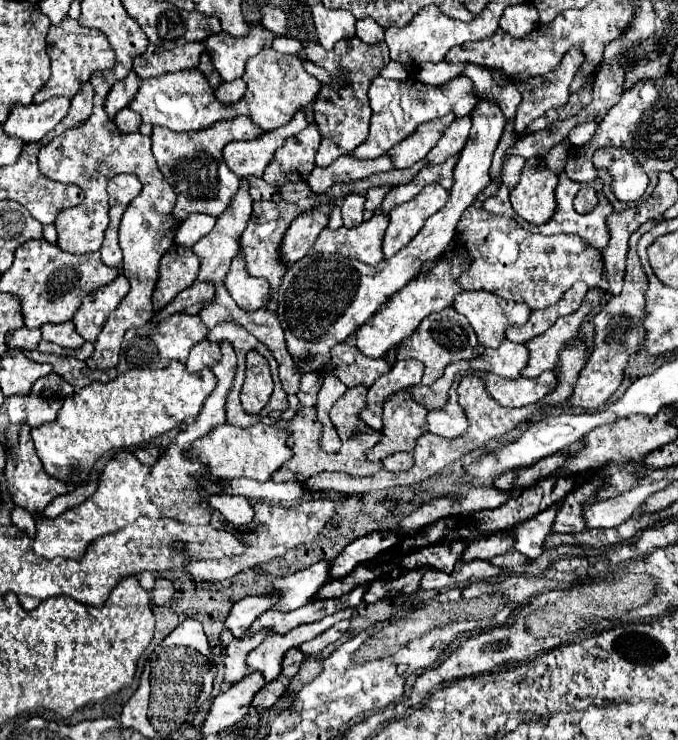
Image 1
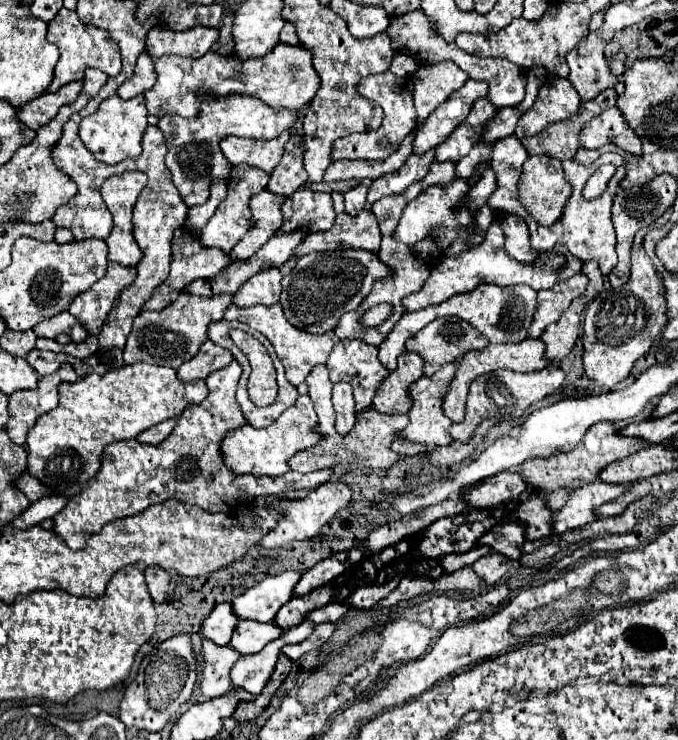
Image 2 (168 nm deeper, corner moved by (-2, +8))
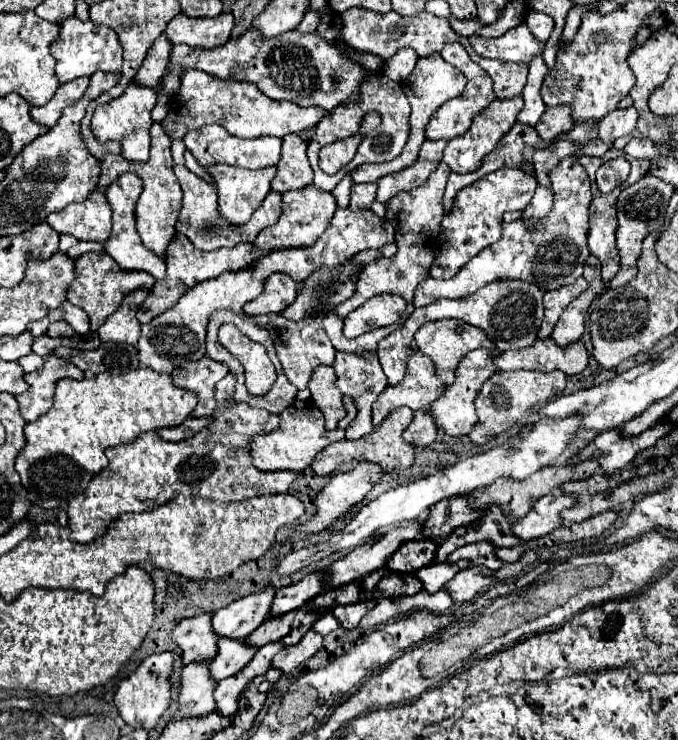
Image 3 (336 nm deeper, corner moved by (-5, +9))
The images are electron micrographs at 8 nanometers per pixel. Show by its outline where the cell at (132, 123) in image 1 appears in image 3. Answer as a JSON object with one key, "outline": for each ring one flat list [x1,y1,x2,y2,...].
{"outline":[[132,80,120,98,112,100,110,104,96,106,94,116,92,116,92,132,100,142,118,140,122,144,124,158,146,162,148,152,150,152,150,136,148,136,150,126,152,126,150,112,154,106,156,106,156,90,144,88,142,84,136,84,136,80]]}

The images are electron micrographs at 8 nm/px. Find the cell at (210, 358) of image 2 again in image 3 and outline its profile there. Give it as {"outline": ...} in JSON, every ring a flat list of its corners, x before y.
{"outline":[[204,356,198,362,188,362,184,368,176,368,172,372,172,382,176,388,196,392,198,404,194,416,212,416,212,412,216,410,216,382,226,374,228,370,222,364,216,364,214,360,208,360]]}

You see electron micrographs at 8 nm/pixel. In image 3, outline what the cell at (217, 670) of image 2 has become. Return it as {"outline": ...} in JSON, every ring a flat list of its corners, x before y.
{"outline":[[188,664,182,668,178,710,182,718,206,716,212,712,216,702,212,700,214,680,208,680,208,664]]}

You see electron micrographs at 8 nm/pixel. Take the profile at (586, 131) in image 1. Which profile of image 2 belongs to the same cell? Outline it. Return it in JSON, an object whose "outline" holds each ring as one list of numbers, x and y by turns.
{"outline":[[611,107,587,121,579,133,579,141,589,149,597,149,601,145,617,145,637,159,643,157,639,137,625,125,625,121,621,121,621,113,617,107]]}

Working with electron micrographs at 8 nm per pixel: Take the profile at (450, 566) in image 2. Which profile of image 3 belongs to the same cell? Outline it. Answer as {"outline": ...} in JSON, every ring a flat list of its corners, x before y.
{"outline":[[460,560,460,564,432,564,428,568,420,568,416,574,416,578,422,582,422,590,426,590,428,594,436,594,438,590,442,590,442,586,452,580,452,576,460,570,464,570,464,560]]}

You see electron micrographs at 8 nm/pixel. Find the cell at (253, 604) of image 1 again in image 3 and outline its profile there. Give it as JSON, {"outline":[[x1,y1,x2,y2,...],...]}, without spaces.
{"outline":[[212,614,182,620,172,630,172,642,182,650,182,666,212,660,216,656,216,640,218,636,212,636]]}

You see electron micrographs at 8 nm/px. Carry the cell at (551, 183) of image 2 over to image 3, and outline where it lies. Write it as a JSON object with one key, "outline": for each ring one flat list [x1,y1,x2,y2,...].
{"outline":[[564,158,556,170,552,170,552,192,554,192,554,206,546,218,540,220,534,228,528,230,528,226,514,232,514,224,510,230,510,224,504,224,502,238,492,244,492,248,486,248,478,256,474,256,468,266,464,266,454,278,450,280,434,280,428,278,418,284,414,292,414,306,426,306,430,302,436,302,440,298,462,298,468,294,474,294,478,288,504,278,516,278,530,284,536,284,540,290,556,290,560,286,572,284,582,276,582,266,586,258,590,256,588,244,586,244,586,232,588,232,588,206,592,200,590,192,590,178,586,170,578,164,578,160]]}

